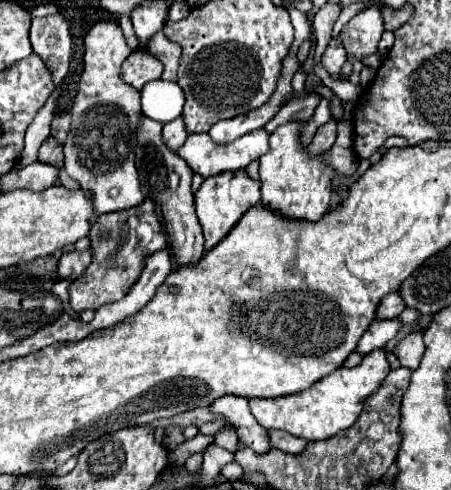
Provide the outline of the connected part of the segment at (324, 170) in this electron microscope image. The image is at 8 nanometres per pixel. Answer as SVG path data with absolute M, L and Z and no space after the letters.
M306 122L282 124L270 136L270 152L260 158L260 182L262 182L262 206L290 220L320 220L330 210L332 176L334 170L322 164L322 156L308 156L300 146L298 128Z

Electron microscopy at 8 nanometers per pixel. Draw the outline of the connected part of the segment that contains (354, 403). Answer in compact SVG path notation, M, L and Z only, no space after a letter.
M374 350L362 358L356 368L338 368L330 376L318 380L318 384L296 392L294 396L280 396L274 400L250 400L250 410L262 428L286 430L308 442L330 438L346 428L350 428L362 412L364 400L380 386L388 376L390 366L384 350Z

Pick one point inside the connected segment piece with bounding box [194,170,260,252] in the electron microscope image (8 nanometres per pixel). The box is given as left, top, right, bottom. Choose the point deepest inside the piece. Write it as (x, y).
(222, 199)

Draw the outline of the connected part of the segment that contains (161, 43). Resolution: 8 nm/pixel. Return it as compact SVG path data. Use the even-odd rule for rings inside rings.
M162 30L154 34L154 38L150 38L148 44L148 52L152 56L156 56L162 64L164 64L164 72L162 78L164 80L176 80L176 72L178 72L178 60L180 60L180 52L182 48L178 44L174 44L172 40L168 40Z

